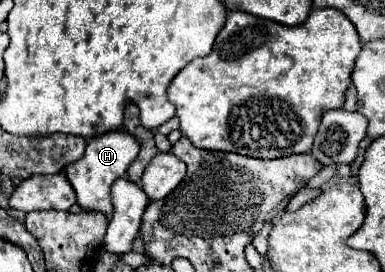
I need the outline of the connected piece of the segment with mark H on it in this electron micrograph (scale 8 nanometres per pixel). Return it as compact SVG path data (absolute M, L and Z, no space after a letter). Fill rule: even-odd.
M110 130L106 134L90 138L84 156L66 168L66 176L72 188L76 190L78 204L84 210L104 212L106 216L110 216L112 214L110 186L116 178L126 174L126 168L132 164L134 156L138 156L138 140L134 140L134 136L130 136L124 130Z

